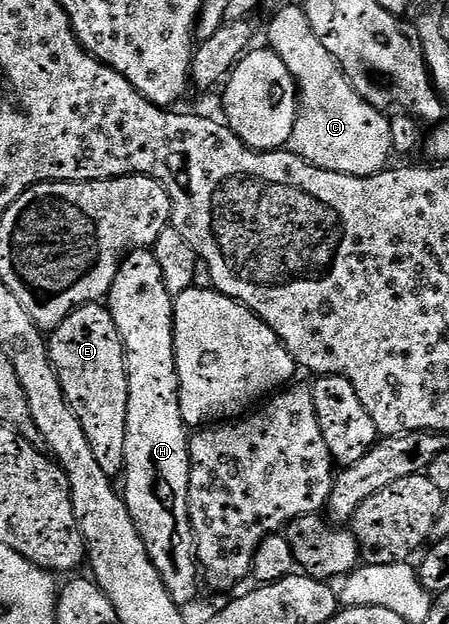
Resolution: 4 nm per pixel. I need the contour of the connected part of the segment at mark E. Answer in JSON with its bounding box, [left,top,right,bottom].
[48,305,128,476]

